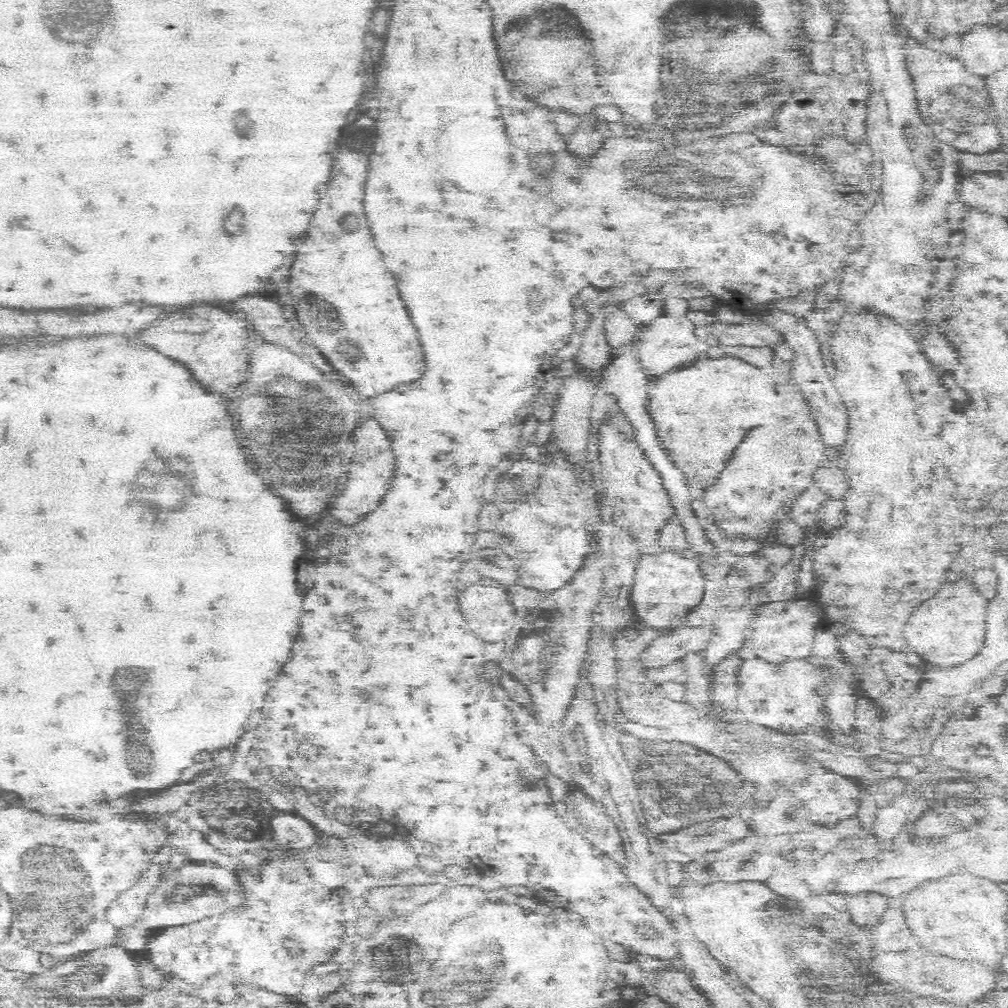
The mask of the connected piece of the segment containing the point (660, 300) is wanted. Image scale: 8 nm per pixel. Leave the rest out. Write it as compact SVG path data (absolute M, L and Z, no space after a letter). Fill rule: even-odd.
M664 297L631 298L623 301L623 312L635 323L638 331L641 331L659 317L665 317Z

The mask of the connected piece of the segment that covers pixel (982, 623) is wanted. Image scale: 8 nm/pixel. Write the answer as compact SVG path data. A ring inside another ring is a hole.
M968 576L954 584L942 584L938 594L926 600L906 626L906 644L916 652L927 669L961 670L975 659L985 646L989 599L984 598Z

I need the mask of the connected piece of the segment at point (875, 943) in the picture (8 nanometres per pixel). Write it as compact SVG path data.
M891 905L884 921L874 931L869 931L871 943L876 954L902 953L904 950L915 950L913 936L904 922L901 905Z

